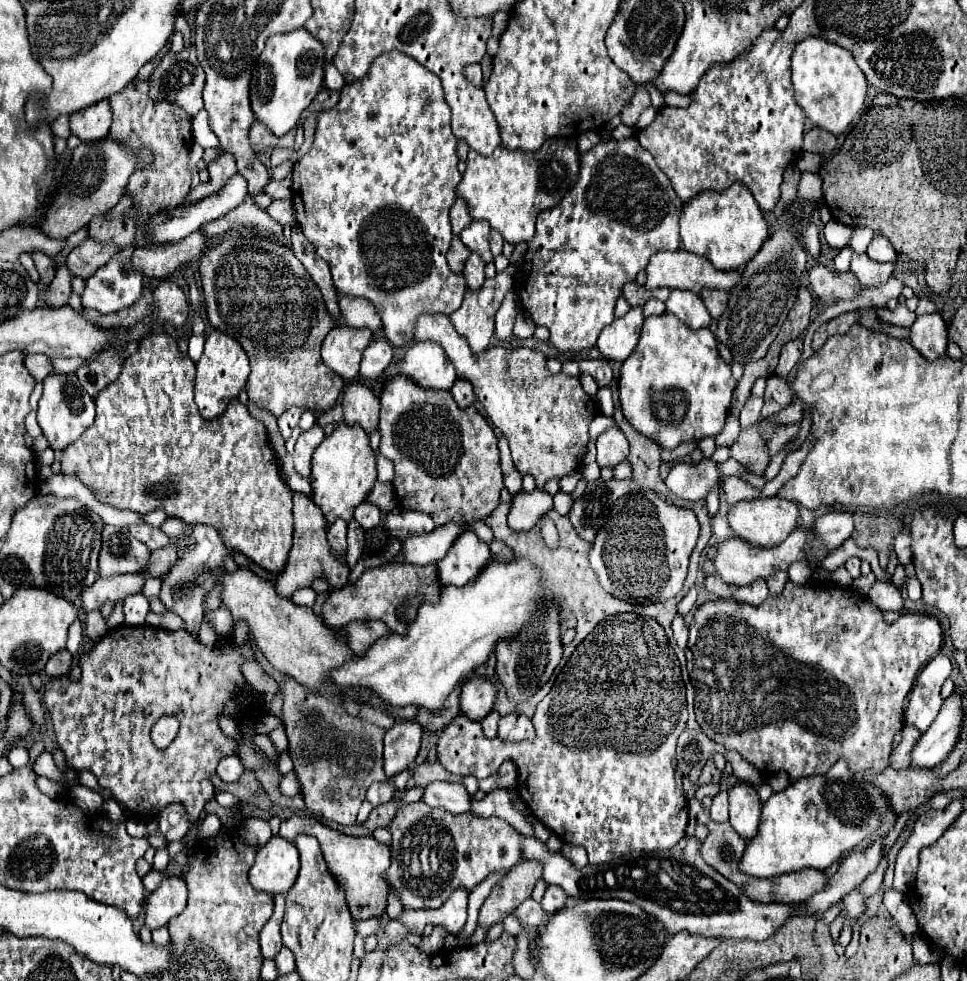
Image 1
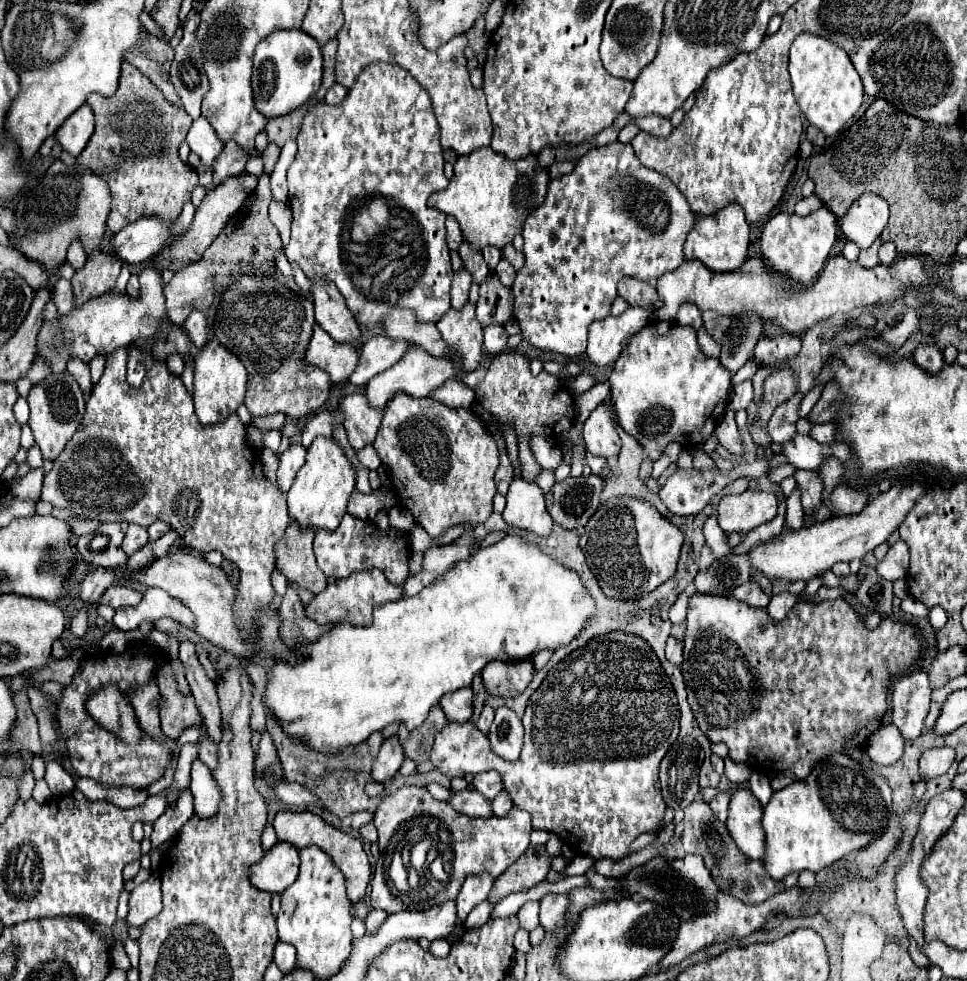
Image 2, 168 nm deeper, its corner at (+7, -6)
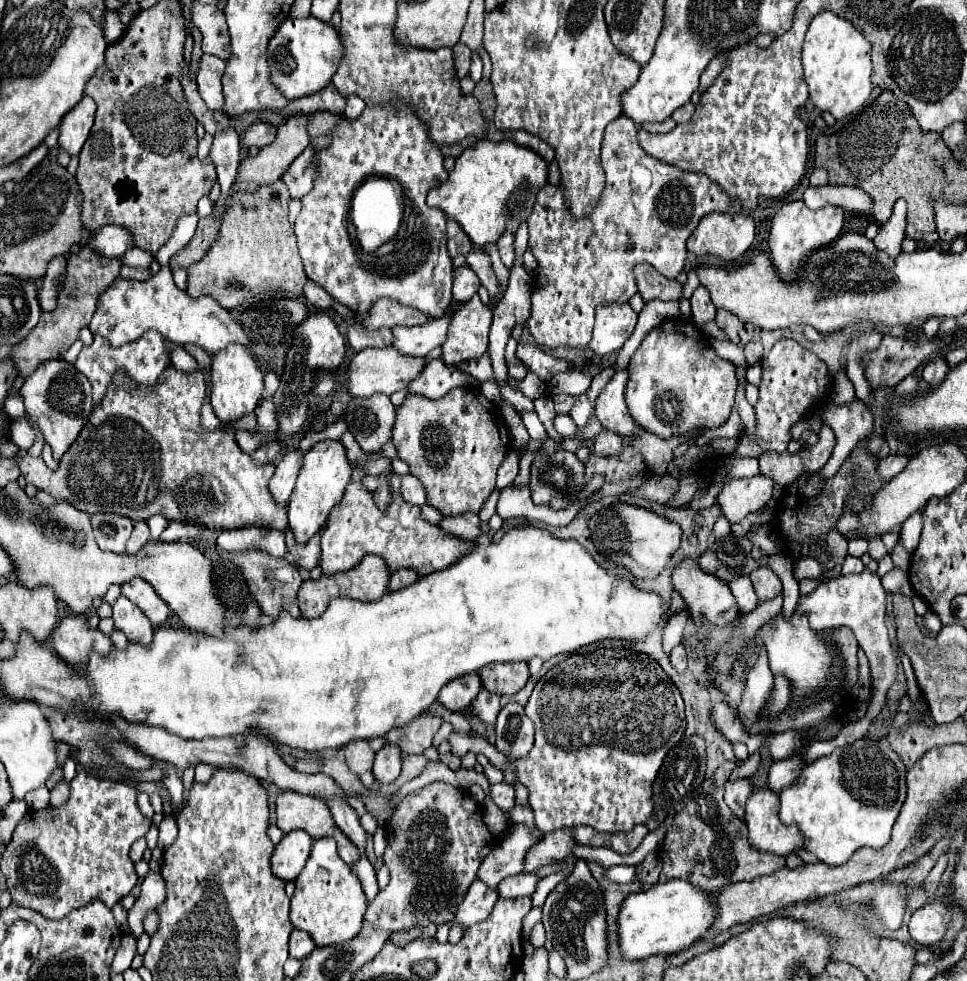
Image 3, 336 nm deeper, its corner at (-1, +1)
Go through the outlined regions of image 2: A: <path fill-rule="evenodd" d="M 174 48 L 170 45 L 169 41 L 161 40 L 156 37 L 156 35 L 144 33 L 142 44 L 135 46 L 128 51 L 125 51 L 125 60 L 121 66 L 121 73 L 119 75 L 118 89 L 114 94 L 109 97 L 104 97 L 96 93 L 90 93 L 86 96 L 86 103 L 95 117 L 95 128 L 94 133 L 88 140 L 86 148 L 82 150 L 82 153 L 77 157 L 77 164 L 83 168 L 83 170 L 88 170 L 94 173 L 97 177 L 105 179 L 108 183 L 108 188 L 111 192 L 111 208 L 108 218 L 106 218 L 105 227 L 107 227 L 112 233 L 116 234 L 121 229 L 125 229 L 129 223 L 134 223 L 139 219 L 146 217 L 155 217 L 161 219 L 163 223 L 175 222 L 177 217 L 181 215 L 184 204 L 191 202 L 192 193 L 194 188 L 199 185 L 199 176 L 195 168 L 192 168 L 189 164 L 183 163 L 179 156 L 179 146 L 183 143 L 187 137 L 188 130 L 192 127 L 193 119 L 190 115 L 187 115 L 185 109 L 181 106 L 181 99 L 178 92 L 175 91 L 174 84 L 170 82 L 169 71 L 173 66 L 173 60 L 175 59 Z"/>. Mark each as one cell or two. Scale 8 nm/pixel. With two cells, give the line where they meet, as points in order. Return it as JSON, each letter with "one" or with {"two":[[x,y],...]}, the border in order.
{"A":{"two":[[125,60],[145,74],[167,100],[174,105],[180,106]]}}

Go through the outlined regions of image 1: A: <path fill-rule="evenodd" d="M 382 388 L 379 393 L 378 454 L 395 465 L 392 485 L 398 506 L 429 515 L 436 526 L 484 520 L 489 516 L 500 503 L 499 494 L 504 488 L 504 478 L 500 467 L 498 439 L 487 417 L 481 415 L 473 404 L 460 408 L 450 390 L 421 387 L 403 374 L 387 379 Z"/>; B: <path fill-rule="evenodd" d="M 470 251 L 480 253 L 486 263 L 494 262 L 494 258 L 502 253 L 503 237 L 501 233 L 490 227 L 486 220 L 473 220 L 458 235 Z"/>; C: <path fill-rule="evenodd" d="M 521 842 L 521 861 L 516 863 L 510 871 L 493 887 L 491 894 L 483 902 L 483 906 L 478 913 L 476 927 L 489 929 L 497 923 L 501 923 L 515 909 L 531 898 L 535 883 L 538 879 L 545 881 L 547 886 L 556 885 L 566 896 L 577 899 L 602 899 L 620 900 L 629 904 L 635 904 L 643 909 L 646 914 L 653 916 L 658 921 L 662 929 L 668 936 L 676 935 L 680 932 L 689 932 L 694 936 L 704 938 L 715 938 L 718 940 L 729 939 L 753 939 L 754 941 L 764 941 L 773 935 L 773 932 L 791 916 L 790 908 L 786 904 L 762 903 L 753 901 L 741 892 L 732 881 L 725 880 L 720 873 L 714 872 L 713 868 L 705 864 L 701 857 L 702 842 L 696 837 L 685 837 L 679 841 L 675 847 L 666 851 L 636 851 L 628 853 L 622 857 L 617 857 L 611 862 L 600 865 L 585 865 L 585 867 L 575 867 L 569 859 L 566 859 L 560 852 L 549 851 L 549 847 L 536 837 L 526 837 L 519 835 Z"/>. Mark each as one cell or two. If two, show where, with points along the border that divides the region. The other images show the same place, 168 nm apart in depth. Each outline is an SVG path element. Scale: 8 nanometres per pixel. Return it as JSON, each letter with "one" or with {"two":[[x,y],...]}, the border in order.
{"A":"one","B":{"two":[[491,227],[488,232],[488,243],[489,253],[493,258]]},"C":{"two":[[521,860],[532,859],[541,869],[542,878]]}}

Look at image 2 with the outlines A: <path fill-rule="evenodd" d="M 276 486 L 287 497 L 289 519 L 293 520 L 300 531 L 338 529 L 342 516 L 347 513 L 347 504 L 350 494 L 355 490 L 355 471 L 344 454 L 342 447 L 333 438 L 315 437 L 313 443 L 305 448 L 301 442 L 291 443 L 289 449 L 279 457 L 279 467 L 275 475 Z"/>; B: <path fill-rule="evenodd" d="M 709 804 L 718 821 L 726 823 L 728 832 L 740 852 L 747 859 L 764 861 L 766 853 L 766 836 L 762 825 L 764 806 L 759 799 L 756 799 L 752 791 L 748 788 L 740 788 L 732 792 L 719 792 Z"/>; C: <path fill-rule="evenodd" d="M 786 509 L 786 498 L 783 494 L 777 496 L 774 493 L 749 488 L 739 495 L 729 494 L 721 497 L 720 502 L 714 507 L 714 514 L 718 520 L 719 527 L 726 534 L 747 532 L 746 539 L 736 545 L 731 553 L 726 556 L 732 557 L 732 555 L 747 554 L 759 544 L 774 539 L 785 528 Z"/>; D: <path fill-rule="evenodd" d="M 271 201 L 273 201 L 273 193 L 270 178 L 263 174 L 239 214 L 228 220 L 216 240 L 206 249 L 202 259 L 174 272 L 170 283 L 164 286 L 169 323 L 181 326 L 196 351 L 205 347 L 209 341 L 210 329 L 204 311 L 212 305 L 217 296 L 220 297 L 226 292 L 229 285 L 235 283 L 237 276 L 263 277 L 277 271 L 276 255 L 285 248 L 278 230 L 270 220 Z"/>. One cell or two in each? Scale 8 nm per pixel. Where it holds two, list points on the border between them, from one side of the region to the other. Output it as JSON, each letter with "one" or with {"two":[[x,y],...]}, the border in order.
{"A":{"two":[[307,448],[303,465],[295,474],[291,487],[286,494]]},"B":{"two":[[731,792],[728,807],[725,822]]},"C":{"two":[[778,496],[776,514],[771,519],[747,532]]},"D":{"two":[[203,312],[195,308],[181,325]]}}

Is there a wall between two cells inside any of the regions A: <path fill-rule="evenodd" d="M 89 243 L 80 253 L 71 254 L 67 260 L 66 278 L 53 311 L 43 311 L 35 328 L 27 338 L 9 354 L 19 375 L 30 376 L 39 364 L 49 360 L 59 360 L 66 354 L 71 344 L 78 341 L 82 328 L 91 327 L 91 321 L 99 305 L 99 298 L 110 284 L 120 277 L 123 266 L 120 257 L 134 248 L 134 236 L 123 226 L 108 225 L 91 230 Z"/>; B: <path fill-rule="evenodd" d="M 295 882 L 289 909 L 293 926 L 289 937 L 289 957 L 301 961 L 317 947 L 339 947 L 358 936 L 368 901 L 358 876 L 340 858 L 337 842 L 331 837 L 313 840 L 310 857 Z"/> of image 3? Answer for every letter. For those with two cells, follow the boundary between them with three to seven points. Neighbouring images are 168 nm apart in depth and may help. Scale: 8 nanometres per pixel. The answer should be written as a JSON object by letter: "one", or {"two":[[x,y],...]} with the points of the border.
{"A":{"two":[[87,245],[103,255],[119,258]]},"B":{"two":[[293,929],[302,929],[317,946]]}}

